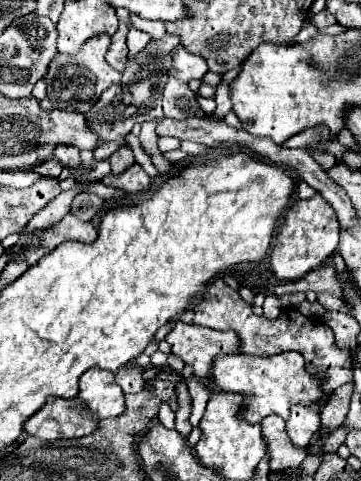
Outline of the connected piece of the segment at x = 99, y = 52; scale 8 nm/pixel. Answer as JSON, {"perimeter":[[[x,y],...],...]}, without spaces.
{"perimeter":[[[102,33],[90,37],[90,41],[86,41],[86,45],[82,45],[82,49],[76,55],[58,53],[58,57],[52,59],[50,71],[46,73],[46,85],[48,85],[48,99],[52,101],[54,109],[70,113],[86,113],[98,101],[102,91],[106,91],[112,83],[120,83],[120,73],[106,63],[104,55],[108,47],[110,47],[110,37]]]}

